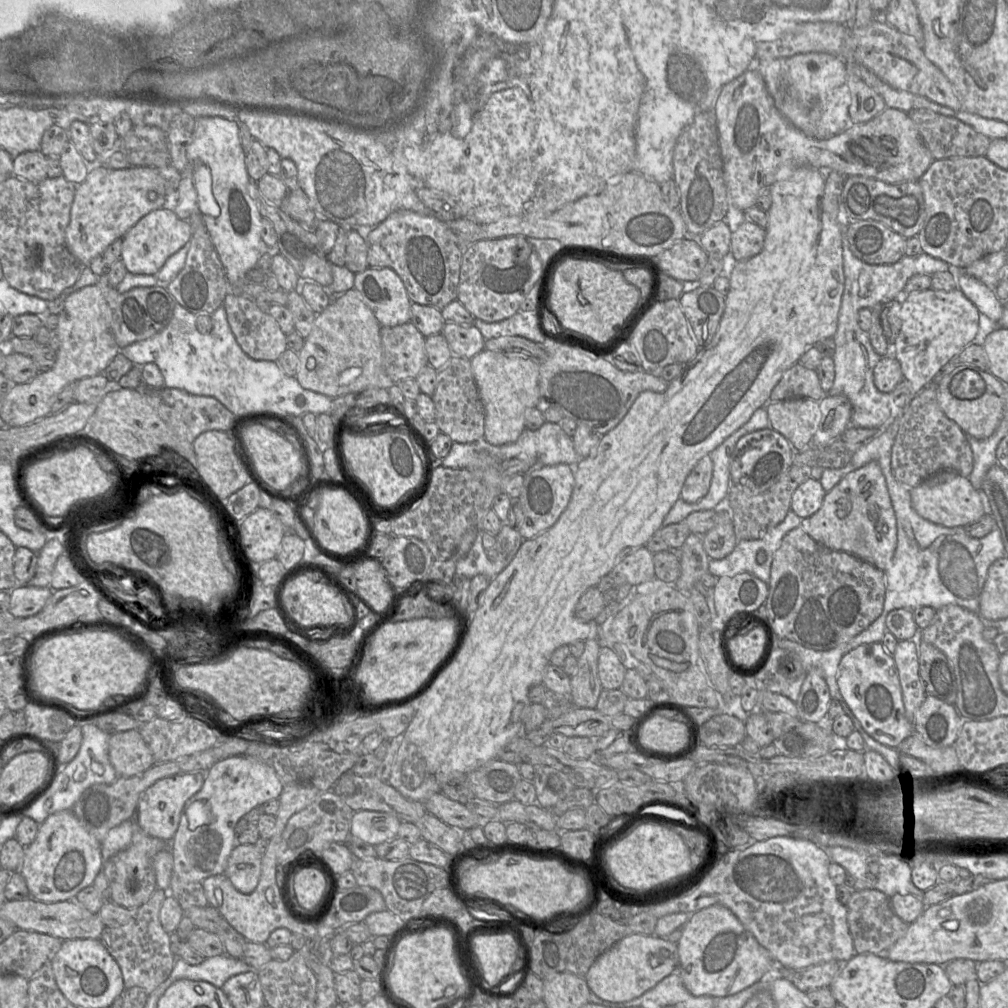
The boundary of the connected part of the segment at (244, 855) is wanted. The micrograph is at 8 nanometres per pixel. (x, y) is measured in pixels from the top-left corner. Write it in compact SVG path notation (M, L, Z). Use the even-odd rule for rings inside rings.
M255 844L234 846L224 874L241 893L249 894L257 886L261 874L262 856Z

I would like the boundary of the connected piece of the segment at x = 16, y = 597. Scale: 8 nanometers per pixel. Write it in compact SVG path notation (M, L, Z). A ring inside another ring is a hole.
M16 585L10 590L8 613L14 617L29 617L42 610L52 595L50 587Z

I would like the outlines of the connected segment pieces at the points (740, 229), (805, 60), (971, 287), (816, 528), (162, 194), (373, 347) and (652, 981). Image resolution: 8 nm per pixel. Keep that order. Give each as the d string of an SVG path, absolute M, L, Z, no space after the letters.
M737 214L733 221L730 254L733 261L749 259L761 252L764 246L765 229Z
M810 52L777 59L756 59L752 65L762 76L779 112L805 135L823 140L851 125L851 93L844 61L832 54Z
M950 265L948 271L956 279L956 288L964 293L978 311L993 322L998 323L1003 314L1003 305L996 296L995 291L976 278L969 276L964 272L964 268Z
M870 461L858 469L849 468L842 479L826 492L820 509L802 519L800 527L819 544L852 554L886 571L897 547L897 522L878 462Z
M92 165L86 179L76 187L70 211L70 221L65 231L65 240L70 252L83 266L102 255L118 238L124 235L146 214L163 208L166 198L166 179L156 167L131 166L124 169L111 169L102 165Z
M355 288L346 291L336 302L330 303L316 315L312 330L298 352L295 378L304 389L330 398L370 387L388 389L394 382L383 369L380 328L381 325L362 301L360 293Z
M632 933L602 953L584 976L592 993L599 998L622 1003L631 1001L677 971L677 944L656 935Z

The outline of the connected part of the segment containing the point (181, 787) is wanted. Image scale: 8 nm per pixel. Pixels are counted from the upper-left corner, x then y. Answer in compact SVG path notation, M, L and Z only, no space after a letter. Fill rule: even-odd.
M188 772L157 780L140 796L134 816L135 822L148 835L171 842L185 802L201 789L204 780L205 772Z

